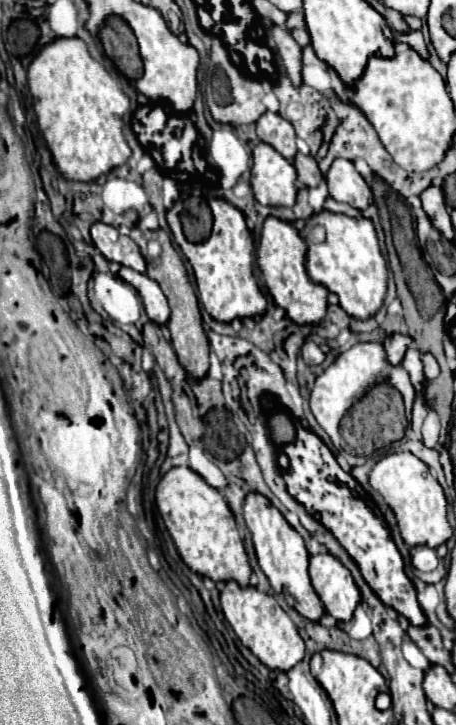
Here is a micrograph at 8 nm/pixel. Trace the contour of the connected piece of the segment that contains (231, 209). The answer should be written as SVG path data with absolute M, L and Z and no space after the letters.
M211 198L209 206L215 222L211 228L211 236L199 244L193 244L185 238L179 218L178 201L174 202L166 214L174 242L193 266L201 304L217 322L233 322L235 318L259 320L267 310L267 300L261 294L259 284L253 276L253 238L245 226L245 218L235 206L229 206L229 202L225 200Z

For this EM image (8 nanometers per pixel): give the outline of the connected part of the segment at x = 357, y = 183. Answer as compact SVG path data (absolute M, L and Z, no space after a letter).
M337 158L327 172L329 196L337 202L345 202L355 206L357 210L365 210L371 204L371 188L365 184L363 176L355 170L351 160Z

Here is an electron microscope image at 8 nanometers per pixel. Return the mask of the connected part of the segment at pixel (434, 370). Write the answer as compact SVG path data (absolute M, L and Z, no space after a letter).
M423 354L421 362L423 362L423 374L425 374L427 380L431 380L431 378L435 378L439 374L439 366L437 366L437 362L435 362L435 358L431 354Z

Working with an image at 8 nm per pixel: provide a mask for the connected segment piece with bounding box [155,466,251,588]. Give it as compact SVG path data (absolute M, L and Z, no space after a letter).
M177 466L177 468L171 468L157 484L155 502L177 546L179 556L193 572L207 576L215 582L235 580L243 588L249 584L251 566L243 548L243 540L237 532L233 512L217 488L209 486L191 468Z

